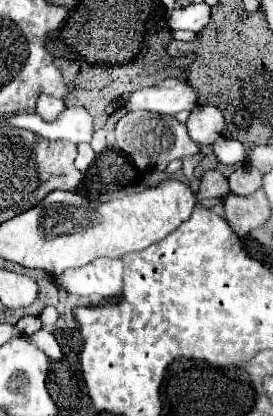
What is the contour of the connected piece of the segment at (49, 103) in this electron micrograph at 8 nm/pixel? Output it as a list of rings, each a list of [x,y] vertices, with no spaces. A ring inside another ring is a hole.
[[[40,95],[38,97],[38,105],[36,105],[36,113],[44,119],[44,121],[54,121],[62,111],[66,109],[62,99],[50,97],[50,95]]]

